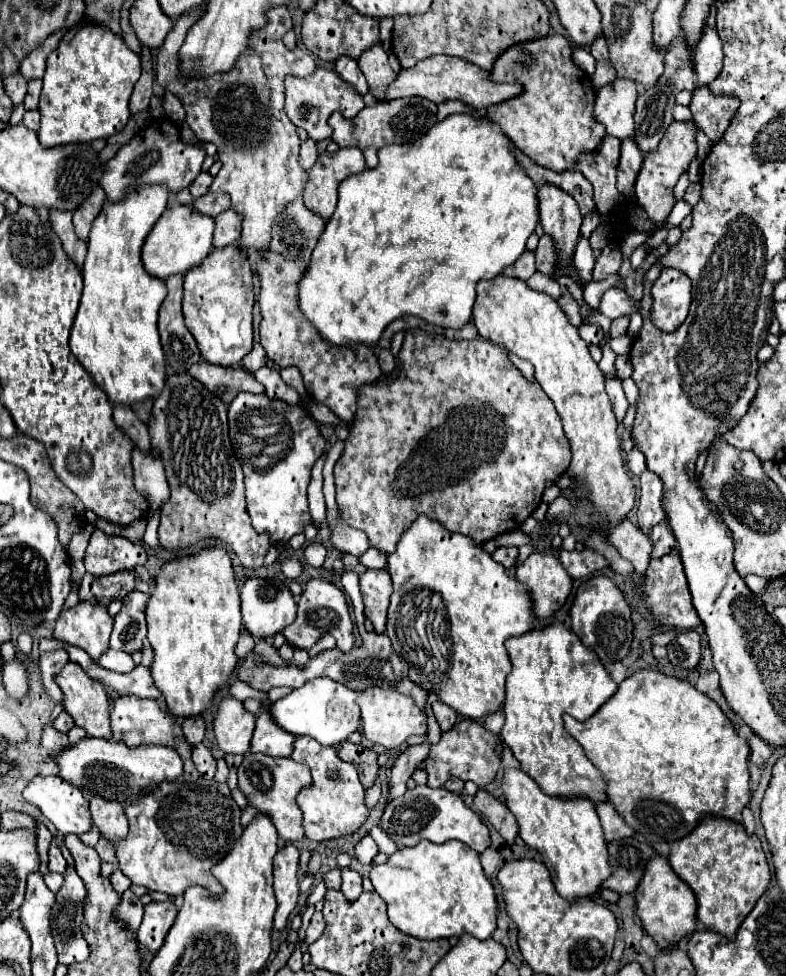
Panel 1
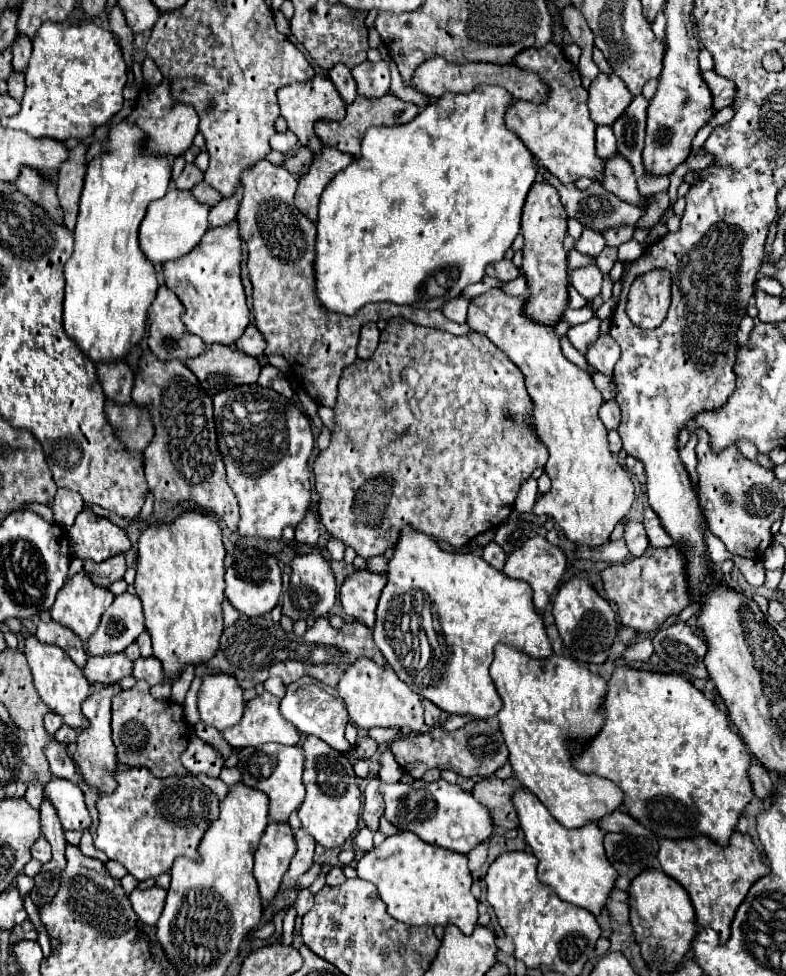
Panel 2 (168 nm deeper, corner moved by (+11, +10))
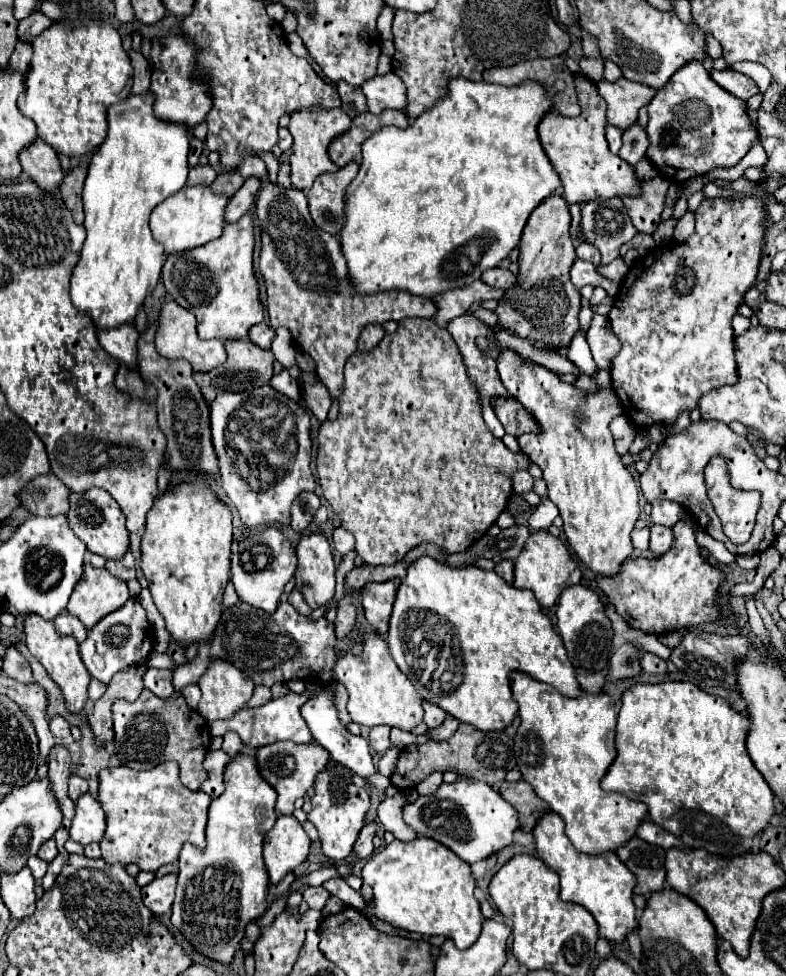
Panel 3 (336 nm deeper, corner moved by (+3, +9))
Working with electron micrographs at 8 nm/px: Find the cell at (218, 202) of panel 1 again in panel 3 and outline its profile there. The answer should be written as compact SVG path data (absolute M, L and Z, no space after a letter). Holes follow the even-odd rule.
M221 172L221 174L215 178L215 182L211 184L211 190L213 190L215 194L227 194L227 198L231 198L231 196L241 188L243 182L245 182L245 180L243 180L241 174L237 174L237 172Z

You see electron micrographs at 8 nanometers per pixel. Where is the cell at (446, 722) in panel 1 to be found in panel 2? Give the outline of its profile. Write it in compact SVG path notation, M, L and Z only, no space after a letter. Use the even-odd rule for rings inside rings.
M421 699L421 703L423 703L423 709L425 709L425 725L435 727L441 719L441 709L437 705L433 705L431 701L427 701L427 699Z

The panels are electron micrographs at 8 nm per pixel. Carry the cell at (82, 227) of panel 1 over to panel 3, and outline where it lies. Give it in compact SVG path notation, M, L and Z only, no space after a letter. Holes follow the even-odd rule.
M81 164L77 168L73 168L63 184L61 184L61 196L63 196L63 202L67 206L67 210L73 214L73 220L77 224L83 224L83 200L81 200L81 190L83 190L83 184L85 184L85 178L87 178L87 164Z

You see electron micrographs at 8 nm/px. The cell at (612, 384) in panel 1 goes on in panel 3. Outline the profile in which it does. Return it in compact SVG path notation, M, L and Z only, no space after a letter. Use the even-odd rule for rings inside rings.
M619 414L611 420L611 426L609 426L613 438L615 438L615 448L619 454L625 454L629 452L629 446L633 444L635 440L635 428L631 424L631 418L627 414Z

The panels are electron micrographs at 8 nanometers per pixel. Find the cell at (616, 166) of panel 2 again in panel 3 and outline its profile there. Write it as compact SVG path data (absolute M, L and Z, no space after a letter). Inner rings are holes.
M658 175L651 180L641 181L639 196L621 198L639 232L653 234L657 230L659 216L665 208L663 200L665 200L667 188L669 188L669 180Z

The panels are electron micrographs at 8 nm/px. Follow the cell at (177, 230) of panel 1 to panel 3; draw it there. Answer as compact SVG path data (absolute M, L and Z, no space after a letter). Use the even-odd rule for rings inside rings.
M183 186L177 194L169 196L153 210L151 214L153 238L165 248L167 254L179 254L203 246L221 236L225 226L223 220L225 206L227 206L227 198L213 194L209 186L193 186L193 188Z

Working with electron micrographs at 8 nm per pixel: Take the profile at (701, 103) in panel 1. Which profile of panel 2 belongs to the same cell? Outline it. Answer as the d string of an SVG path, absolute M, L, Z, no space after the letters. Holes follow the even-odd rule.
M705 71L703 79L705 79L705 83L709 85L709 89L713 93L713 107L717 111L729 107L735 101L735 85L733 85L731 79L721 77L715 71Z

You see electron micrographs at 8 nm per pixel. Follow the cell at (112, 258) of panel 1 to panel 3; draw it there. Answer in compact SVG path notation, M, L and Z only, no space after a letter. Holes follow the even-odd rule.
M145 92L131 96L129 100L109 106L107 120L109 130L105 142L93 152L89 174L83 188L85 204L85 230L87 238L81 250L81 258L71 276L71 300L73 306L87 314L97 330L111 330L123 324L133 324L145 298L159 284L163 268L163 246L157 244L149 230L149 214L157 204L173 196L185 186L187 180L187 154L189 134L181 124L161 122L153 116L153 94Z

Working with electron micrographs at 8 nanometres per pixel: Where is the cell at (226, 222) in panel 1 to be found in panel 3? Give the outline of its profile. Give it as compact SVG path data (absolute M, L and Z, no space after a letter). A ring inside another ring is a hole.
M257 178L245 180L245 184L237 190L237 194L227 202L225 222L237 222L243 214L247 214L251 210L259 186L261 186L261 182Z

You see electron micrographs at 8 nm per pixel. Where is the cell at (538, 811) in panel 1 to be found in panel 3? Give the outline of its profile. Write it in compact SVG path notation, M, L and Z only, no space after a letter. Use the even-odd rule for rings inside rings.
M547 810L537 826L533 828L537 854L539 858L559 874L561 878L561 898L585 906L599 924L599 936L605 940L621 942L631 930L637 928L635 906L633 906L633 888L635 878L629 868L615 856L615 852L603 854L585 854L575 850L575 846L565 836L565 822L559 814Z

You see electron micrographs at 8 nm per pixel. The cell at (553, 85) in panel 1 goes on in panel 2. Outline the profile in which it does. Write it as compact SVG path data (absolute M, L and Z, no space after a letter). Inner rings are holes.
M553 43L543 49L527 49L517 55L515 63L523 69L535 71L551 87L549 99L541 105L529 101L515 101L509 107L505 121L507 127L521 137L527 149L533 153L537 163L555 175L561 183L575 183L581 177L597 181L603 175L605 159L595 153L595 125L589 119L587 91L581 85L577 67L565 59L563 51Z

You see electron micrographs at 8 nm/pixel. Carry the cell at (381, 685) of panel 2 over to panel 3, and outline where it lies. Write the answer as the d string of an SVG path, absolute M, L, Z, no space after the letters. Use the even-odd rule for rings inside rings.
M365 634L363 644L365 646L359 656L345 654L335 664L335 676L349 692L347 712L351 720L369 728L387 724L401 730L413 730L423 722L421 694L415 690L413 682L409 682L409 678L397 668L385 640L379 634Z

